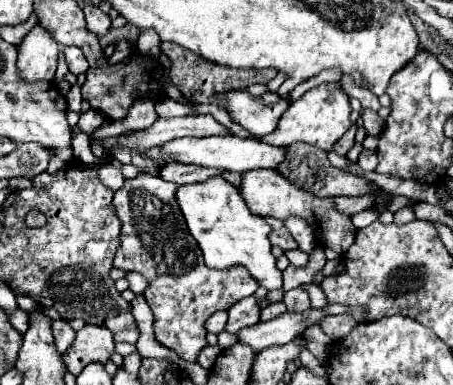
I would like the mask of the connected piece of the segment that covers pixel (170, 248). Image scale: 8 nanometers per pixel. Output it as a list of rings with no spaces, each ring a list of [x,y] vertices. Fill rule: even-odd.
[[[141,173],[137,179],[127,179],[125,185],[115,191],[113,205],[123,221],[123,229],[121,247],[117,249],[113,265],[125,271],[137,271],[149,279],[151,285],[145,291],[145,301],[155,315],[155,339],[181,359],[195,363],[197,355],[207,345],[205,321],[215,311],[227,311],[243,297],[253,295],[259,285],[243,267],[217,271],[203,263],[201,249],[181,217],[175,199],[177,189],[177,183]],[[161,265],[165,271],[159,273]]]

